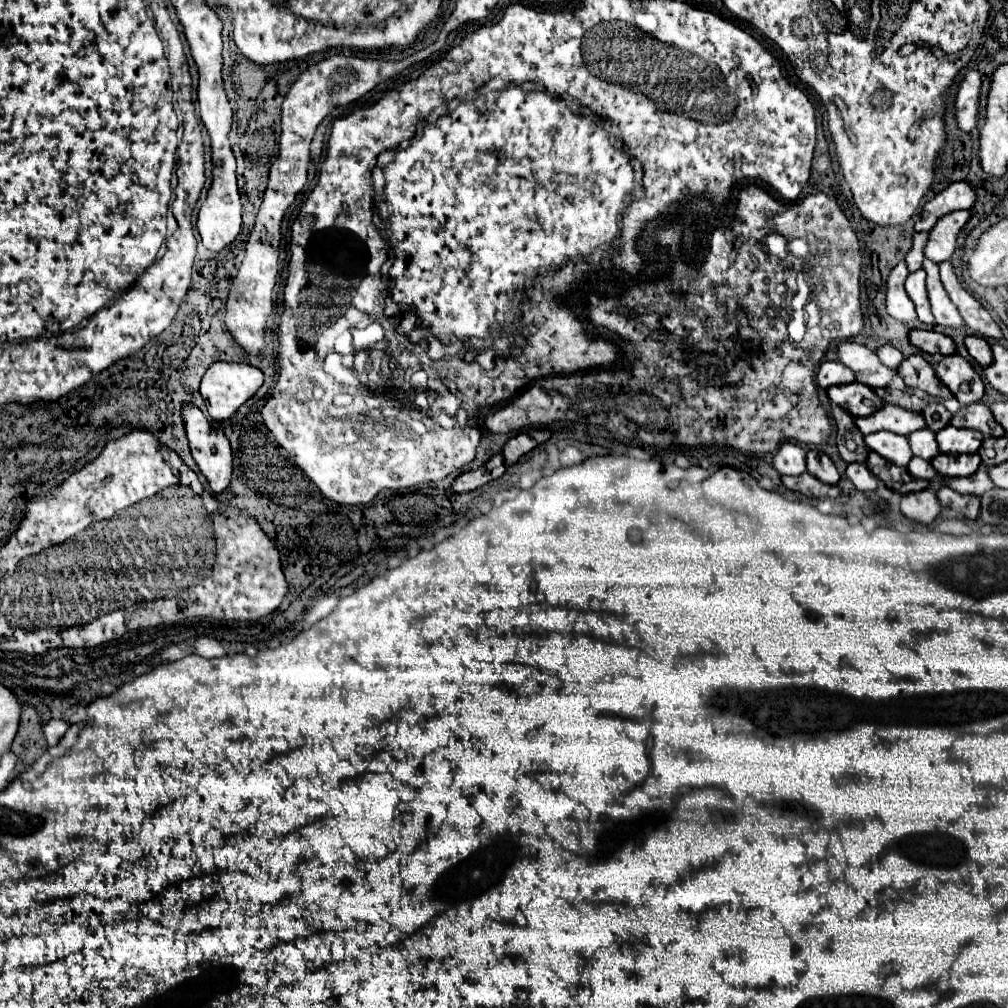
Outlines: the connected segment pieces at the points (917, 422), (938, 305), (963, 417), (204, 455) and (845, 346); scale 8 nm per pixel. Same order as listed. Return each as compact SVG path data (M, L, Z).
M885 404L879 412L867 416L867 418L855 418L855 424L861 430L861 434L889 430L889 432L905 434L905 436L909 432L915 432L915 430L925 426L921 414L903 410L903 408L893 406L893 404Z
M923 260L923 270L927 272L927 294L929 294L929 302L931 302L931 312L935 316L935 324L951 326L951 328L963 326L963 320L961 320L955 304L949 300L945 288L941 286L937 264L931 260Z
M981 402L963 406L957 414L953 414L951 426L957 428L971 428L971 430L979 430L985 436L1003 436L1003 428L993 420L993 414L989 412L989 408Z
M185 402L181 406L181 418L185 424L187 440L191 454L207 478L213 492L223 492L231 482L231 446L221 428L213 428L213 424L203 416L203 412Z
M839 342L837 346L839 362L851 368L857 376L857 382L871 386L871 388L885 388L889 380L895 376L895 370L885 368L877 354L867 348L865 344L857 342Z

